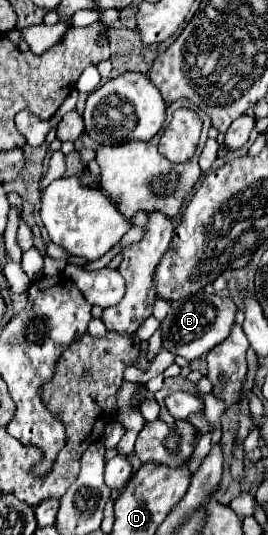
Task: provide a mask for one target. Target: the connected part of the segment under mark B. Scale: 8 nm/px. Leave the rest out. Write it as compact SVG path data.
M198 291L190 297L172 301L168 315L160 321L162 349L180 355L186 361L194 361L230 335L230 329L234 325L234 315L236 315L234 301L228 297L220 297L216 293Z

